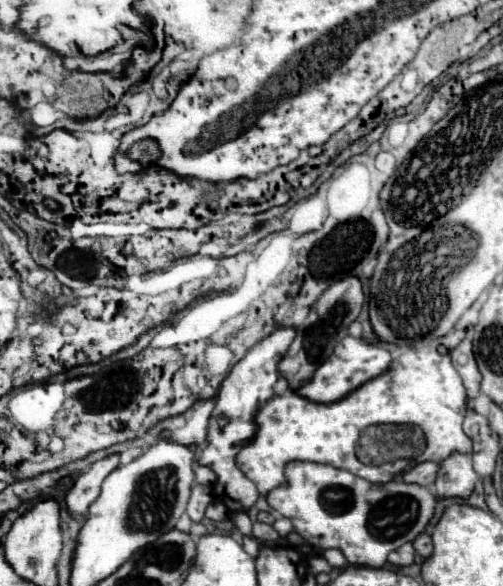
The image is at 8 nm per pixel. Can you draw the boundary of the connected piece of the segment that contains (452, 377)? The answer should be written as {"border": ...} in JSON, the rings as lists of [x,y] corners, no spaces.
{"border":[[[450,331],[444,337],[400,349],[394,353],[394,361],[386,373],[370,379],[338,403],[312,403],[292,389],[272,397],[256,413],[258,429],[252,441],[240,449],[236,457],[238,469],[266,497],[272,489],[286,483],[284,467],[290,461],[332,465],[370,483],[388,483],[412,465],[424,461],[440,463],[454,451],[470,453],[472,441],[462,431],[468,399],[466,389],[450,357],[436,351],[438,345],[454,349],[462,339],[464,331]]]}

